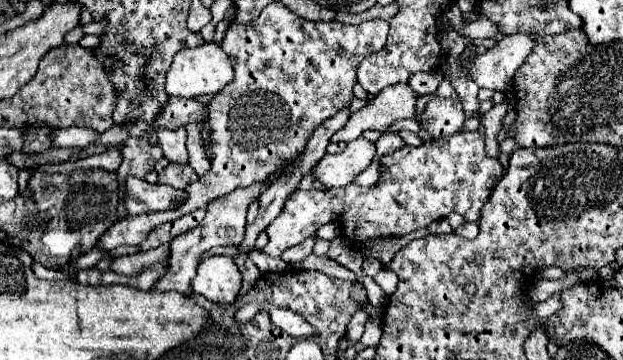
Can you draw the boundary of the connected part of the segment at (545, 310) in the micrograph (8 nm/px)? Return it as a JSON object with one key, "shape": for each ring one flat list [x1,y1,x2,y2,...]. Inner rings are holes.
{"shape":[[555,295,555,297,551,297,551,299,545,301,545,303,537,303,537,305,533,307,533,309,535,309,535,311,533,311,533,313,535,313,533,317,535,317,535,319,547,319,547,317,551,317,551,315,559,309,559,305,561,305,559,299,561,299,561,295]]}

